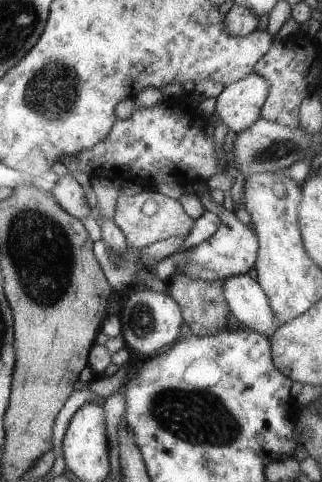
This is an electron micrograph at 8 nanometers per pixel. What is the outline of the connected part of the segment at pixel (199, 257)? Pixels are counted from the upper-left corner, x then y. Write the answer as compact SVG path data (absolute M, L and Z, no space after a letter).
M204 185L199 186L199 198L208 212L215 212L221 218L221 225L215 234L195 247L183 250L159 259L150 270L157 280L168 283L175 274L185 274L189 278L199 278L208 282L229 279L233 276L247 274L254 268L259 251L259 242L250 225L243 224L235 212L229 213L225 207L213 201L210 189Z

